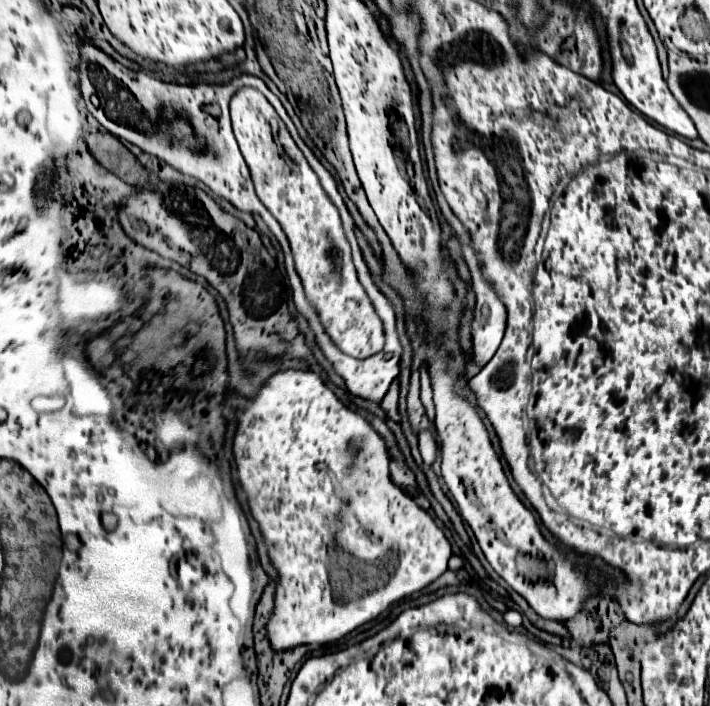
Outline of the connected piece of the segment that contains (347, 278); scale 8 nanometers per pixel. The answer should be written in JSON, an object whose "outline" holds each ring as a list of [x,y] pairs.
{"outline":[[[240,88],[230,100],[230,116],[256,194],[286,232],[296,260],[296,272],[304,280],[306,296],[320,312],[326,332],[344,354],[352,358],[374,356],[384,348],[384,328],[368,294],[356,278],[350,244],[344,240],[338,208],[332,206],[330,196],[320,186],[316,172],[310,168],[290,134],[284,132],[280,136],[282,150],[274,142],[270,128],[274,108],[262,92],[256,92],[256,88]]]}

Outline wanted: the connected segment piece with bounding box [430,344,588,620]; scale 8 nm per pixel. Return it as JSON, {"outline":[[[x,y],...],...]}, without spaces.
{"outline":[[[438,344],[436,348],[438,358],[430,370],[430,378],[436,404],[436,430],[442,444],[442,476],[446,486],[452,492],[462,518],[470,524],[490,566],[518,594],[522,594],[528,604],[532,604],[536,614],[550,620],[568,620],[580,610],[588,590],[584,568],[580,564],[570,564],[564,552],[540,534],[534,516],[518,500],[504,476],[500,456],[492,448],[478,408],[452,390],[458,376],[448,370],[446,350]]]}

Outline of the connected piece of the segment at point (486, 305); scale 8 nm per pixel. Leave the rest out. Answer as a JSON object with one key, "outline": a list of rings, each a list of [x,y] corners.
{"outline":[[[468,242],[470,250],[466,254],[466,266],[470,270],[470,290],[476,294],[474,306],[474,320],[472,320],[472,364],[484,366],[498,350],[502,336],[504,336],[504,322],[506,322],[506,308],[498,300],[498,294],[486,284],[480,272],[480,264],[474,256],[472,244]]]}

